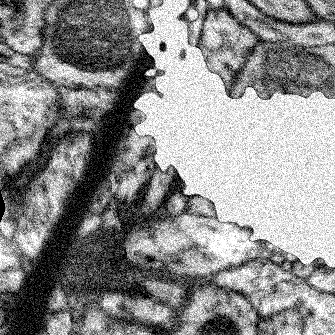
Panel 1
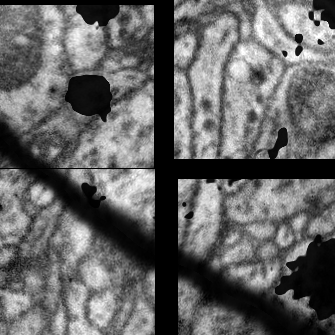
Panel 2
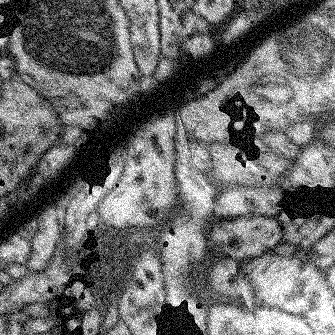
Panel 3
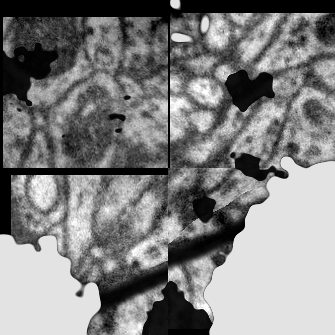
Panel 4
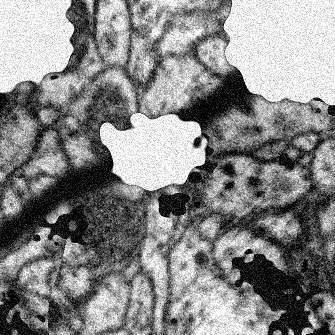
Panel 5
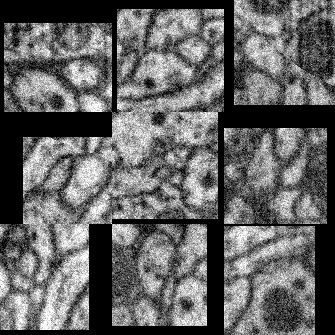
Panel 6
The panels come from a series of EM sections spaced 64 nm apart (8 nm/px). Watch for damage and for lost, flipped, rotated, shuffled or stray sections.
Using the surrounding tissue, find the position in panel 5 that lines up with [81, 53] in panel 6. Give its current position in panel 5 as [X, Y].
[291, 204]

